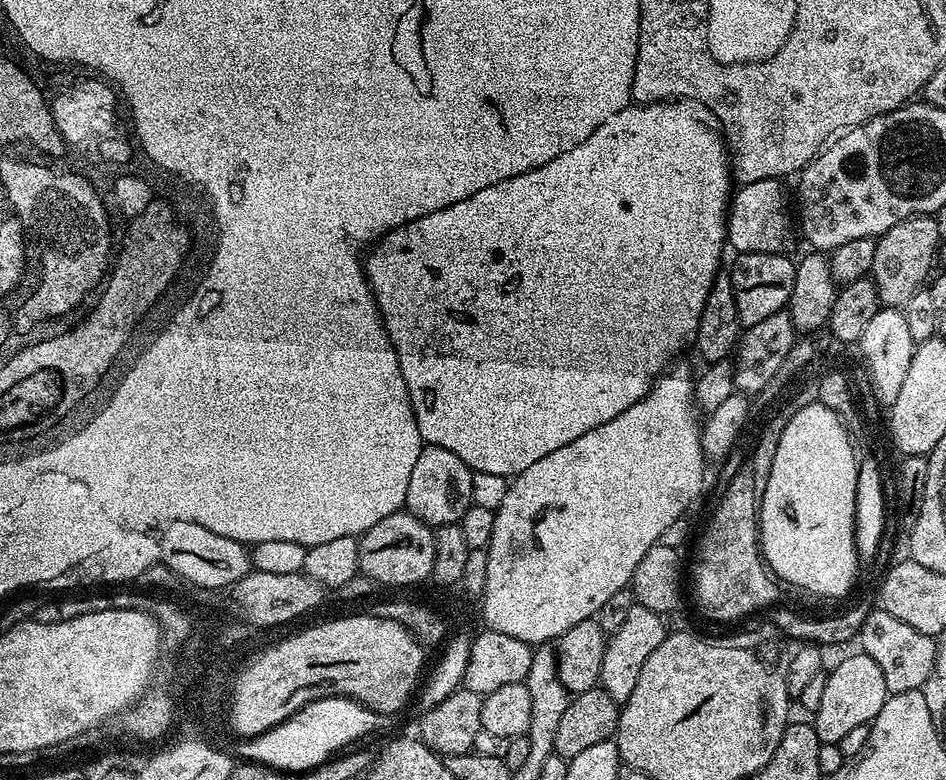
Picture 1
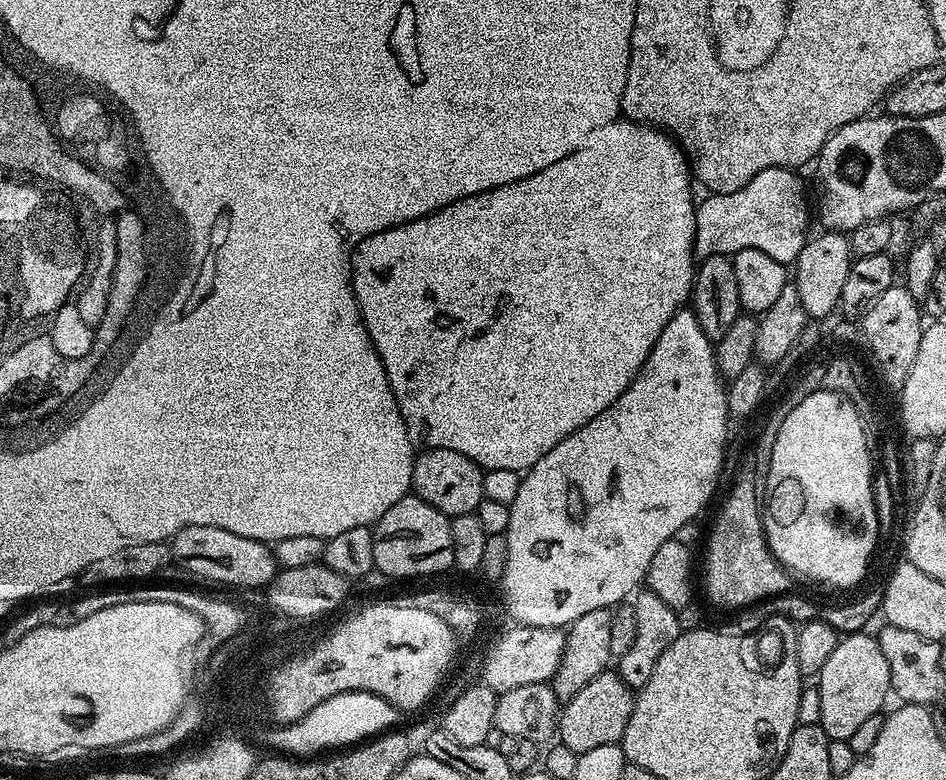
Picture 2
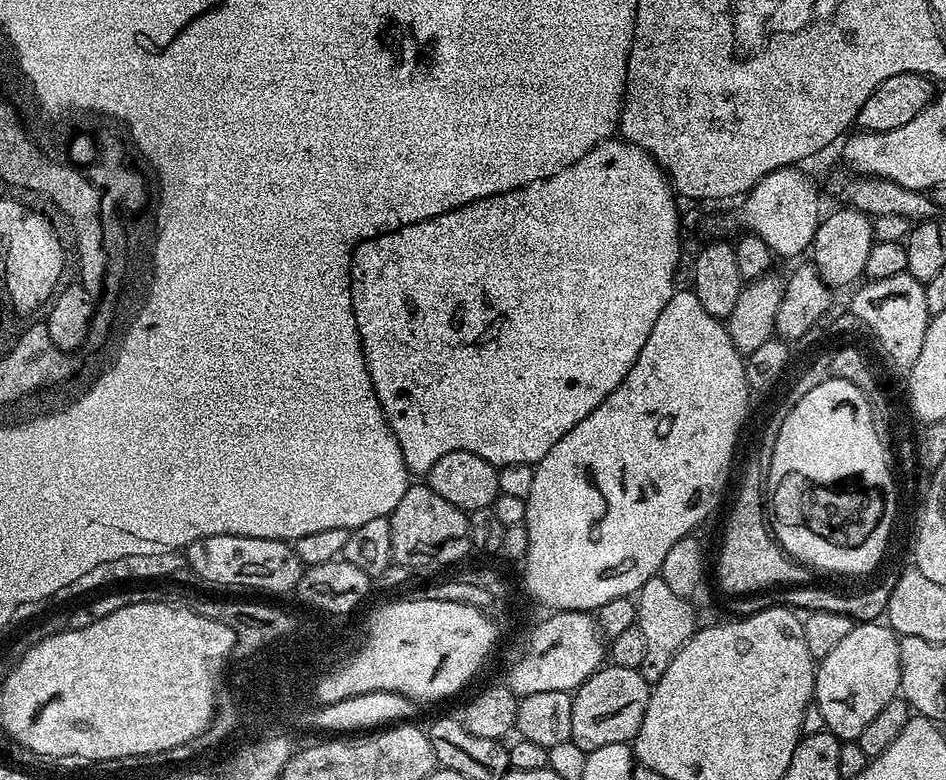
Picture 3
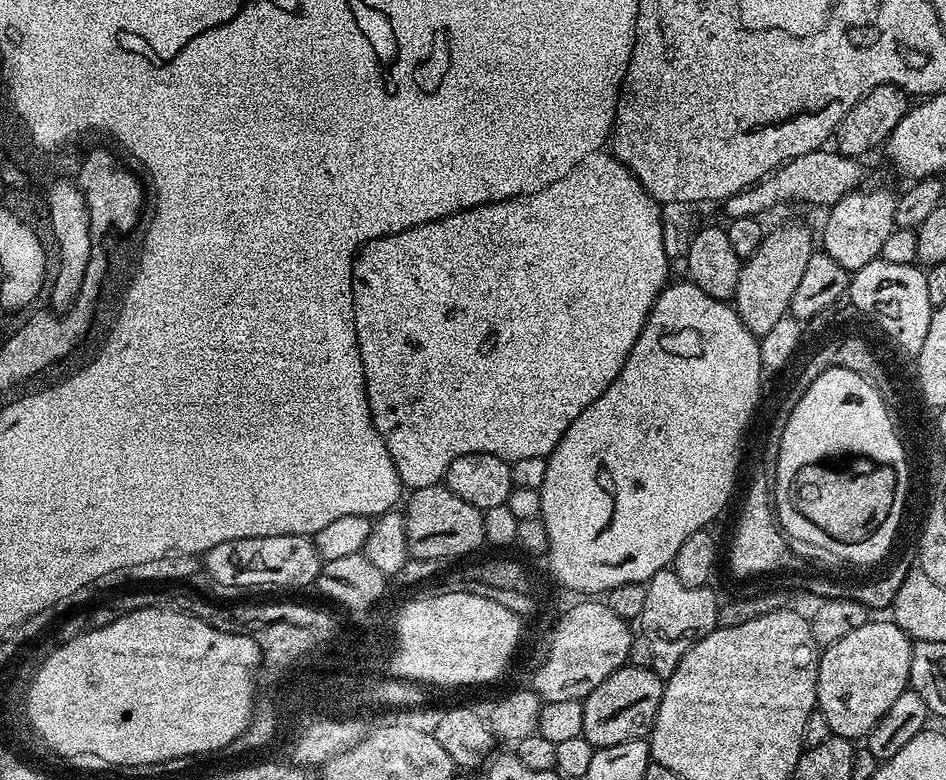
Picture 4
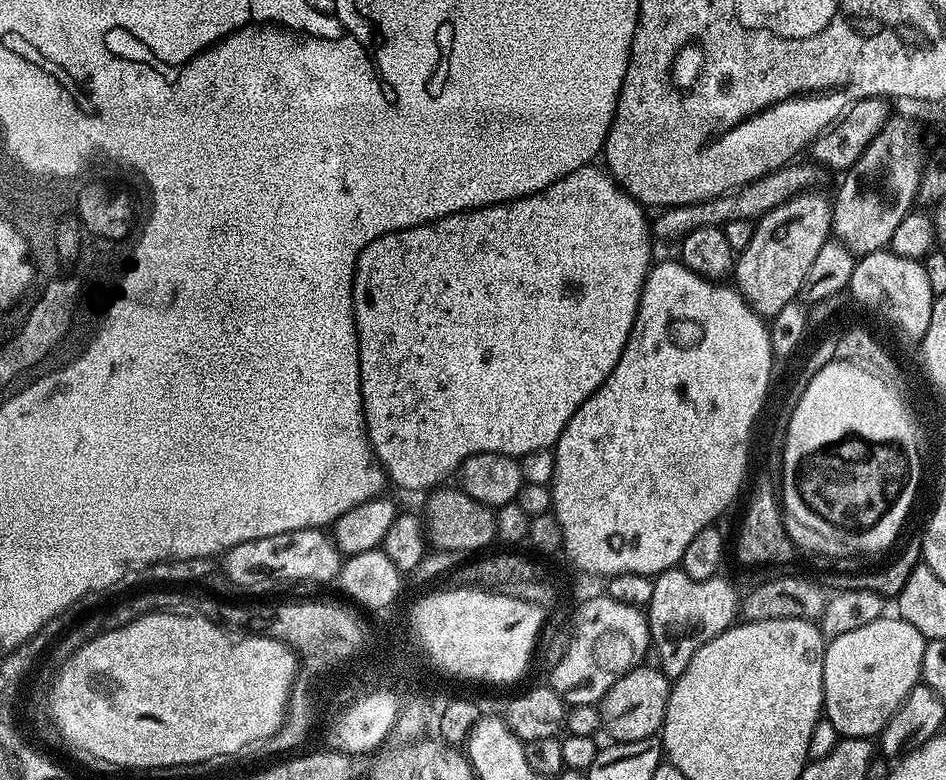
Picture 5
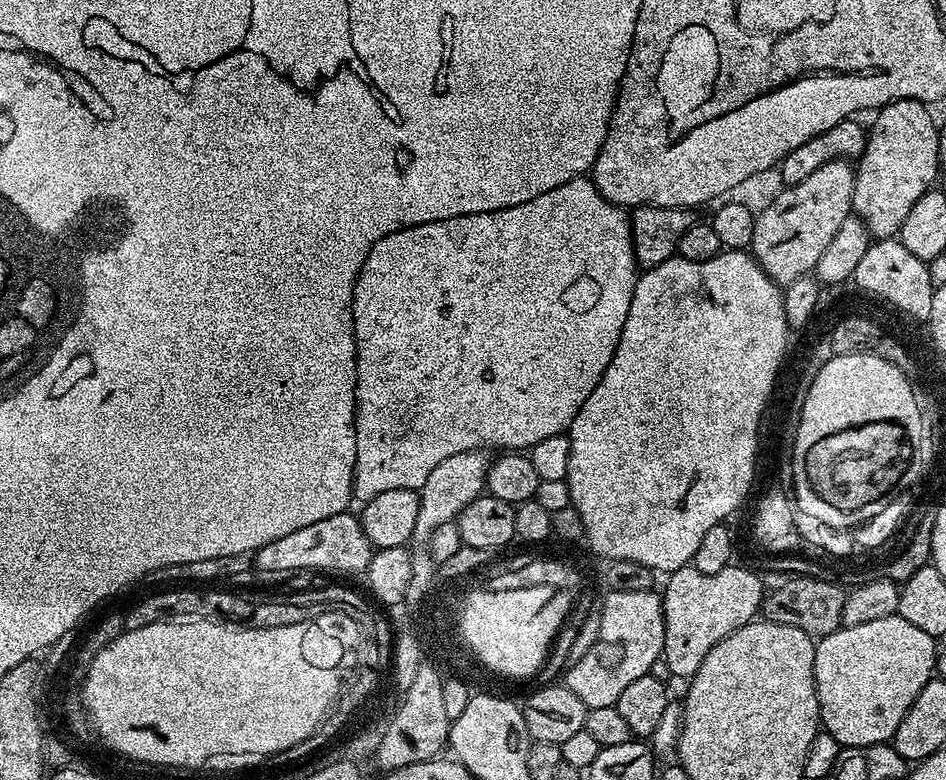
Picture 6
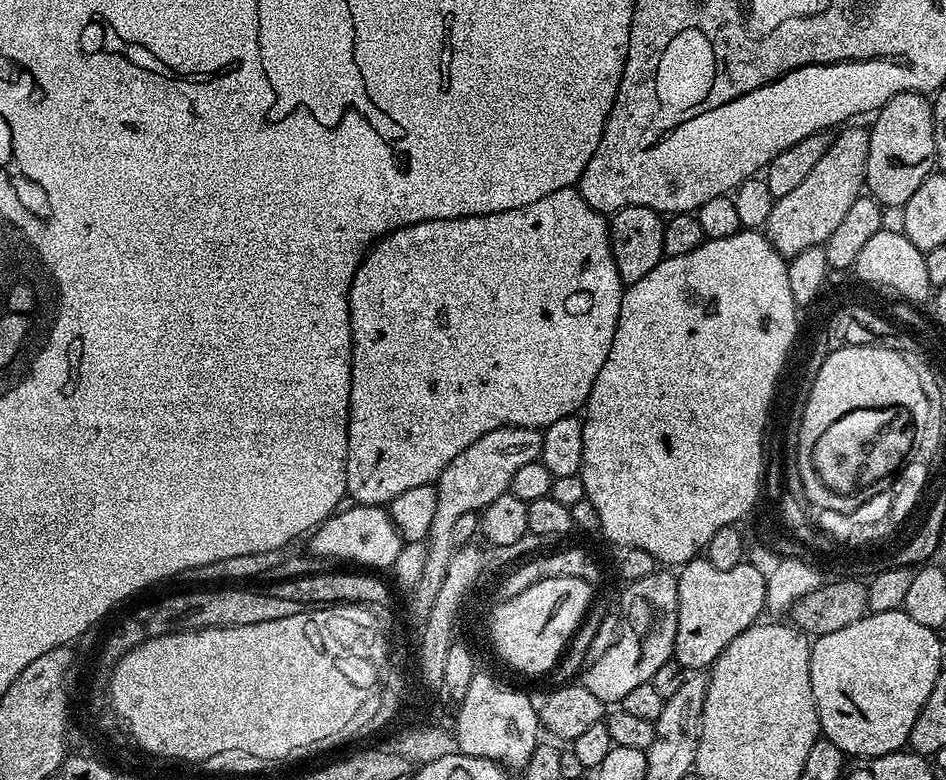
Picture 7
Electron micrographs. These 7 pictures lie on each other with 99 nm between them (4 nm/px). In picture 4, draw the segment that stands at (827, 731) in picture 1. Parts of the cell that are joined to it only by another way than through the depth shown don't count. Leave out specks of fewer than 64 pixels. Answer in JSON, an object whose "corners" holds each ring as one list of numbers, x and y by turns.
{"corners":[[873,619,821,651,816,703,818,710,826,714,833,736,845,736,850,741,856,736,867,737,898,694,909,687,913,641,895,622,885,620]]}

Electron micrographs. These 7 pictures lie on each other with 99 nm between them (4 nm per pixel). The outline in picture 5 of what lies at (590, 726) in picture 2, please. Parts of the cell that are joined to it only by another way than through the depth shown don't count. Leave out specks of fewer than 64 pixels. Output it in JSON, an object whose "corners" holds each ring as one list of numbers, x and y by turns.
{"corners":[[645,666,632,668,599,702,600,722,603,731,612,735,616,742,634,742,635,740,651,740,663,729,666,718,666,702,668,701,669,677,660,669,648,669]]}

